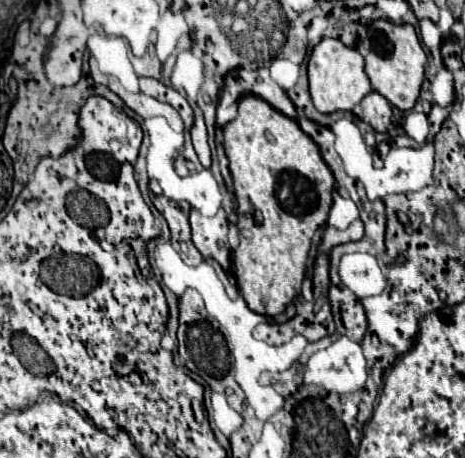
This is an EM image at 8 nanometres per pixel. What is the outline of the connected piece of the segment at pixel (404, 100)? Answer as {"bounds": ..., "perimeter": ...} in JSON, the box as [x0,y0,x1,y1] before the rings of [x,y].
{"bounds":[358,19,428,111],"perimeter":[[[378,19],[368,29],[368,39],[358,41],[358,51],[366,59],[366,75],[370,77],[374,91],[386,97],[388,103],[400,111],[412,109],[420,95],[420,87],[424,81],[426,63],[428,63],[428,57],[418,41],[414,27],[394,25],[394,23]]]}

